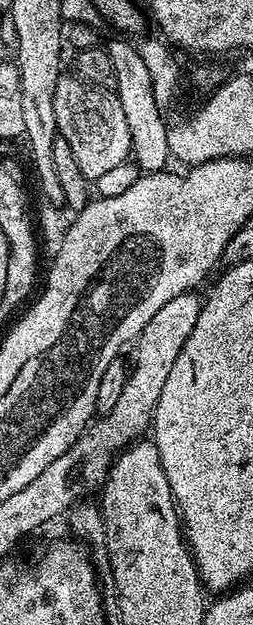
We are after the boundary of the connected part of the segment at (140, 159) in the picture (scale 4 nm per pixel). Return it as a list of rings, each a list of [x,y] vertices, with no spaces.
[[[122,43],[117,49],[110,49],[110,58],[112,59],[114,75],[113,82],[114,92],[119,101],[121,101],[128,129],[130,129],[131,137],[131,156],[133,161],[124,162],[118,167],[111,169],[109,172],[101,175],[94,181],[94,189],[98,197],[112,198],[115,195],[120,195],[121,192],[128,191],[136,179],[145,173],[163,172],[170,161],[170,148],[168,147],[169,126],[167,121],[164,121],[162,115],[163,110],[155,97],[154,80],[151,77],[151,72],[144,64],[144,59],[141,59],[137,48],[131,43]]]

